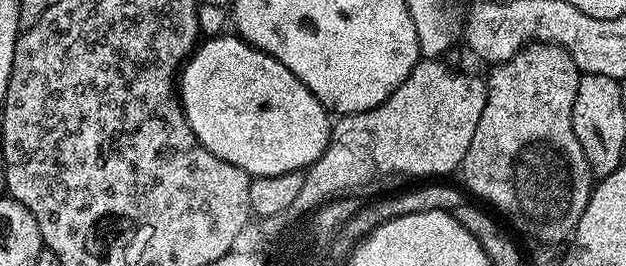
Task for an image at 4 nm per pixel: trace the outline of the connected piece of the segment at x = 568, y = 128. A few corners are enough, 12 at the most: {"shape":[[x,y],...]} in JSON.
{"shape":[[560,46],[491,67],[464,182],[540,244],[592,195]]}

